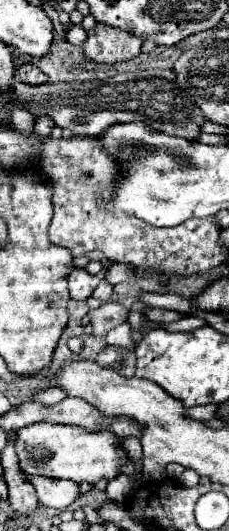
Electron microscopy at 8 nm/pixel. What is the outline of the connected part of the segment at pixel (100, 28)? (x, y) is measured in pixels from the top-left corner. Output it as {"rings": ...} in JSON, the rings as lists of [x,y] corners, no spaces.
{"rings":[[[96,23],[96,27],[88,31],[84,53],[98,63],[116,63],[136,57],[140,53],[140,45],[142,41],[132,37],[132,33]]]}

